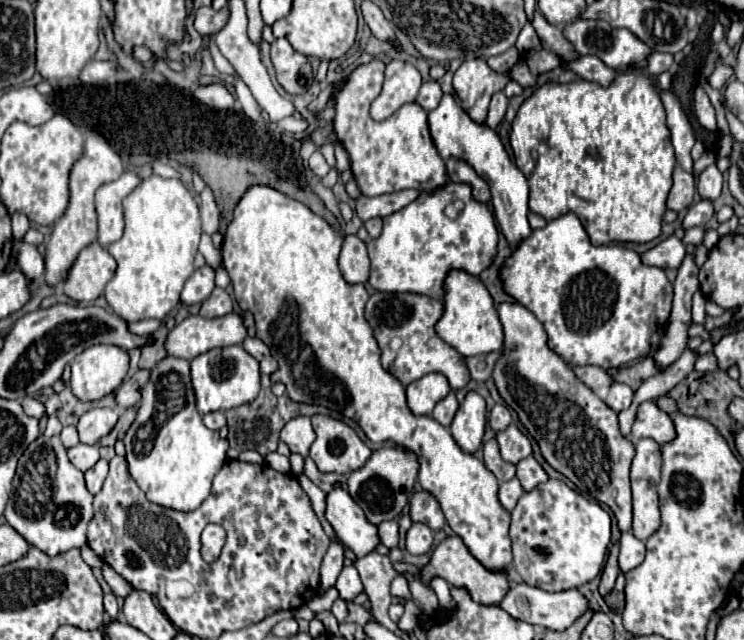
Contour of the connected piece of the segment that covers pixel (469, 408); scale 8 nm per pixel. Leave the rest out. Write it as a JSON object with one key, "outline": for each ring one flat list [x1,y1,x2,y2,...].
{"outline":[[468,393,466,401,460,405,450,433,458,447,466,453,474,453,482,445,486,431,486,401,478,393]]}

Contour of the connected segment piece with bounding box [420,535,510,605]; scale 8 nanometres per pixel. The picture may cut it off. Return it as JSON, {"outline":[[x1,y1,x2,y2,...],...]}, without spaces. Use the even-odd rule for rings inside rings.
{"outline":[[448,537,444,539,432,553,432,559,428,561,428,565,424,565,420,569,420,581,424,585,430,585,430,581,434,577,442,577,446,579,452,587,464,587,472,601,480,603,480,605,500,605,500,601,504,599,504,595,508,593,510,589,510,583,508,583,508,577,504,573,492,573,488,569,484,569,472,555,470,551,466,549,466,545,462,543,460,537]]}

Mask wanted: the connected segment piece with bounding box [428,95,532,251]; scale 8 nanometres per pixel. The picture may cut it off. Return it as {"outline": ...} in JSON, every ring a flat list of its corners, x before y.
{"outline":[[444,95,440,105,428,113,428,129,442,159,448,159,448,157,464,159,490,185,490,191,494,197,492,207,494,207,494,215,500,225,500,231,506,237,510,249,512,251,518,249,518,245,532,233,532,227,528,223,528,183,522,171,510,161,498,135,488,125,474,123,466,115,466,111,458,105,454,95]]}

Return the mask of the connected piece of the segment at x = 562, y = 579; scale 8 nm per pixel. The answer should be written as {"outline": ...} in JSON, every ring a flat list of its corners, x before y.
{"outline":[[548,479,518,499,510,539,514,569,524,583,544,591,566,591,592,581,602,571,610,543,610,515,566,483]]}

